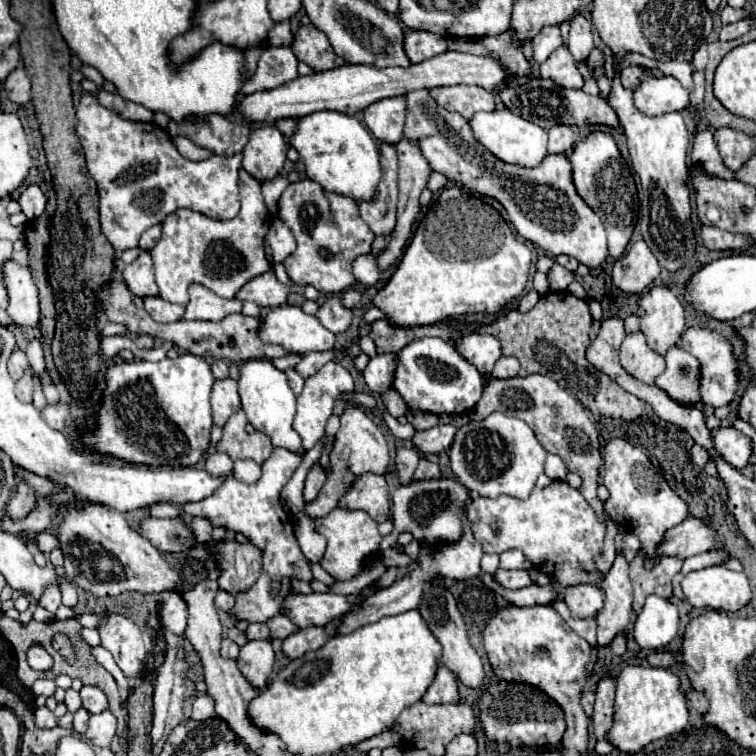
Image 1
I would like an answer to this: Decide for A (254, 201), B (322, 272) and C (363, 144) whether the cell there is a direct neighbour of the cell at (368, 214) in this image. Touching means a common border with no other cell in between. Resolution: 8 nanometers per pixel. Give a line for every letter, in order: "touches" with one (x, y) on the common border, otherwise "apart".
A: apart
B: touches (363, 220)
C: touches (380, 178)

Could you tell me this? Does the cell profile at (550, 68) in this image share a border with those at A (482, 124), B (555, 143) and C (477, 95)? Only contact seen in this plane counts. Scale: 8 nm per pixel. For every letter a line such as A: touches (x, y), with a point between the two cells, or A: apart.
A: apart
B: apart
C: apart

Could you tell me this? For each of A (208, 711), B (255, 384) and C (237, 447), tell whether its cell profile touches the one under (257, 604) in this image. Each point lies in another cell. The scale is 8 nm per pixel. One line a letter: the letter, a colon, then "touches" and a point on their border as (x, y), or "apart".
A: apart
B: touches (289, 450)
C: touches (269, 457)

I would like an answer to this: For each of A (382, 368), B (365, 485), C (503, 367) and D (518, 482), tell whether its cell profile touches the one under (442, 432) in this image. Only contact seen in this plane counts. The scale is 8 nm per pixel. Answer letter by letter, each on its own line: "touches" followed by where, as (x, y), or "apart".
A: apart
B: apart
C: apart
D: touches (452, 440)

